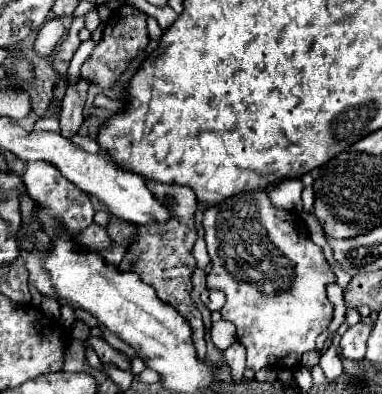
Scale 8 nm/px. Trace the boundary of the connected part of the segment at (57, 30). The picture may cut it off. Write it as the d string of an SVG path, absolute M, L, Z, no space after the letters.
M53 17L53 19L47 19L45 25L41 25L41 29L37 31L37 37L35 37L35 51L43 57L49 57L55 49L55 45L61 41L61 35L63 35L63 23L59 17Z

